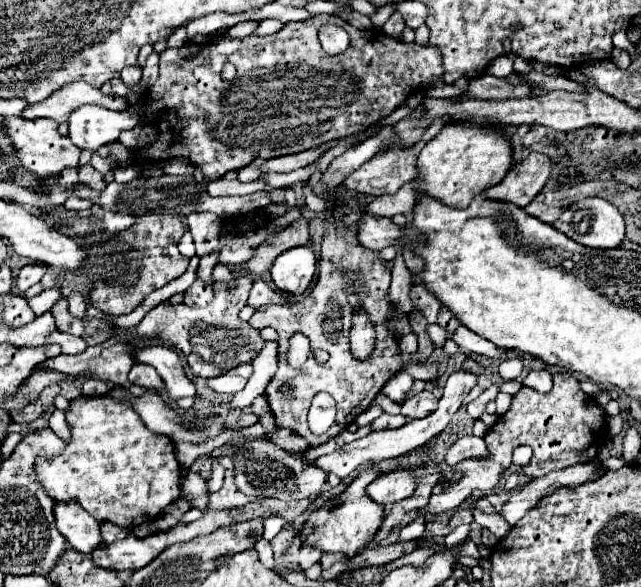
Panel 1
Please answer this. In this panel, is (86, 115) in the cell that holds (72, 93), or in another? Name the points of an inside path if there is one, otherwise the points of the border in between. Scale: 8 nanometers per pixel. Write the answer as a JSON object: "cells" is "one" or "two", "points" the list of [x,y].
{"cells":"two","points":[[68,122],[69,114],[81,106],[95,105],[108,108],[109,110],[125,111],[130,105]]}

